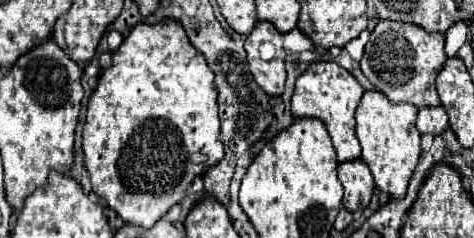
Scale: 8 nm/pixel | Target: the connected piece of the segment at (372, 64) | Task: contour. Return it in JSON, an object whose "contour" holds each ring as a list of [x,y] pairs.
{"contour":[[[380,20],[370,34],[360,66],[366,78],[376,86],[376,90],[388,96],[388,100],[408,102],[422,108],[440,104],[434,80],[446,60],[444,34],[428,34],[422,26],[414,26],[410,22]]]}

